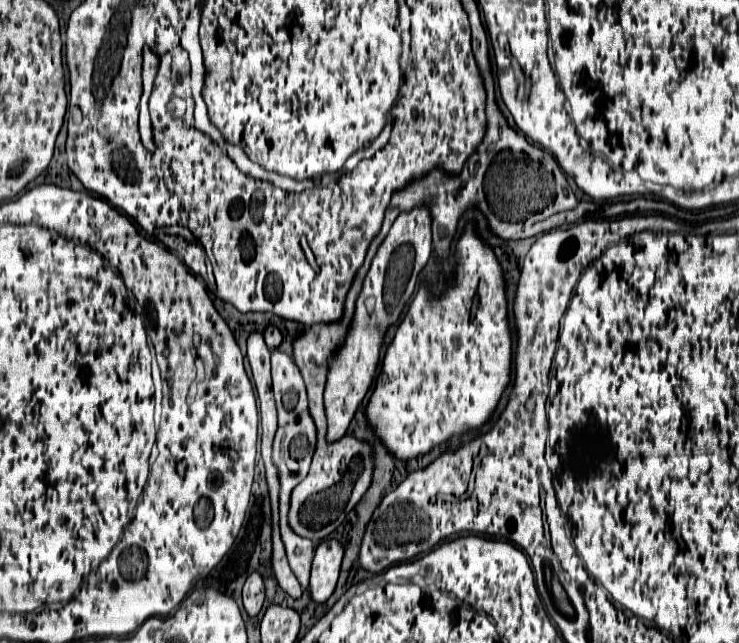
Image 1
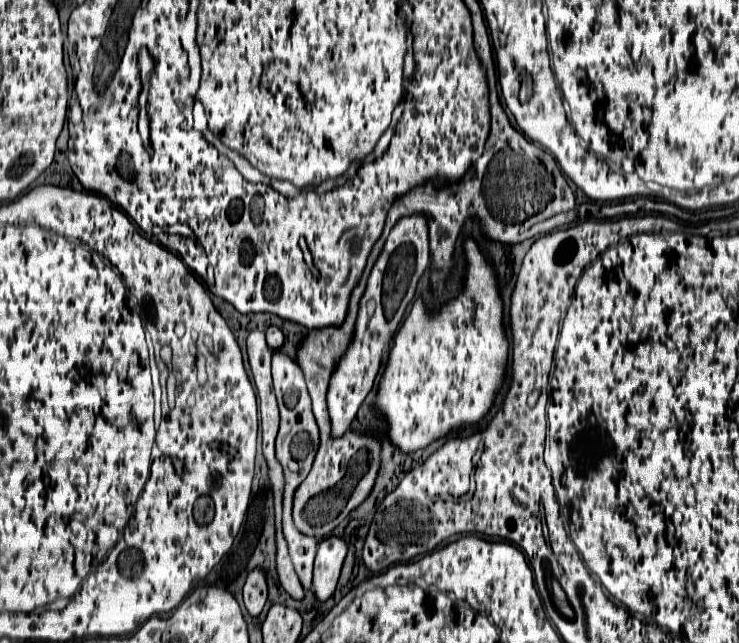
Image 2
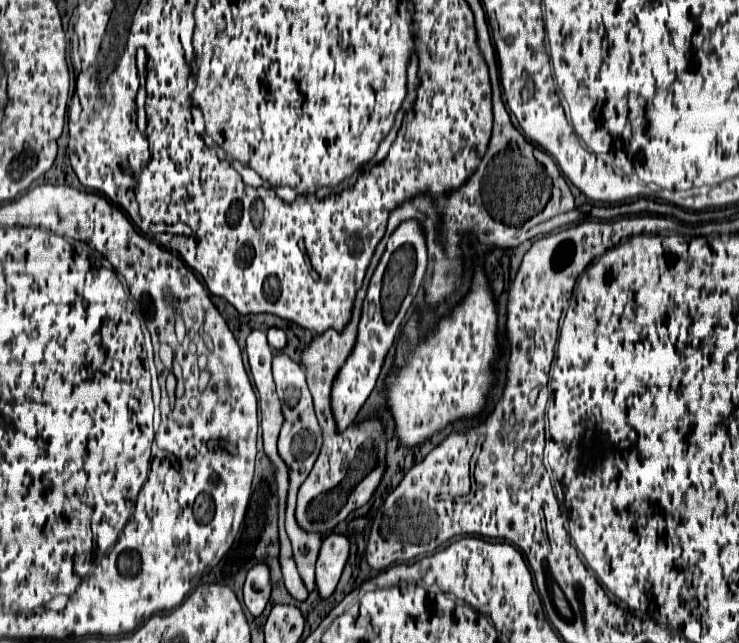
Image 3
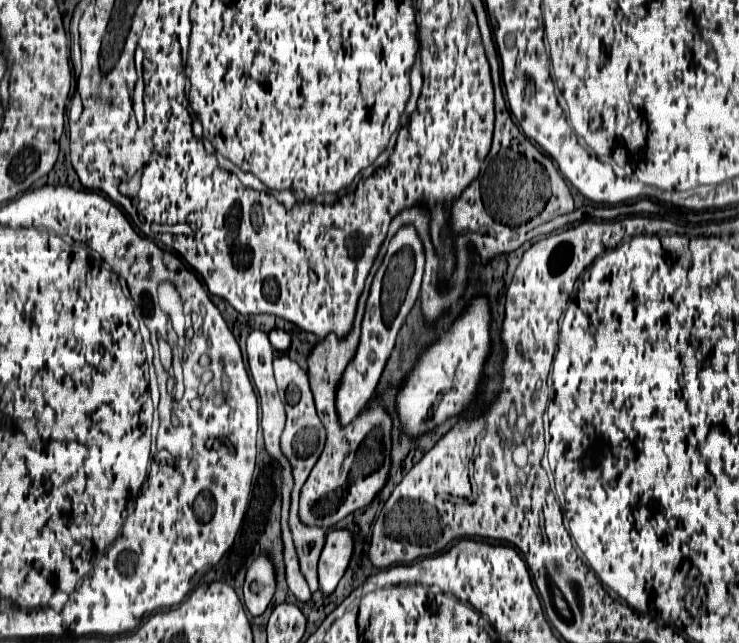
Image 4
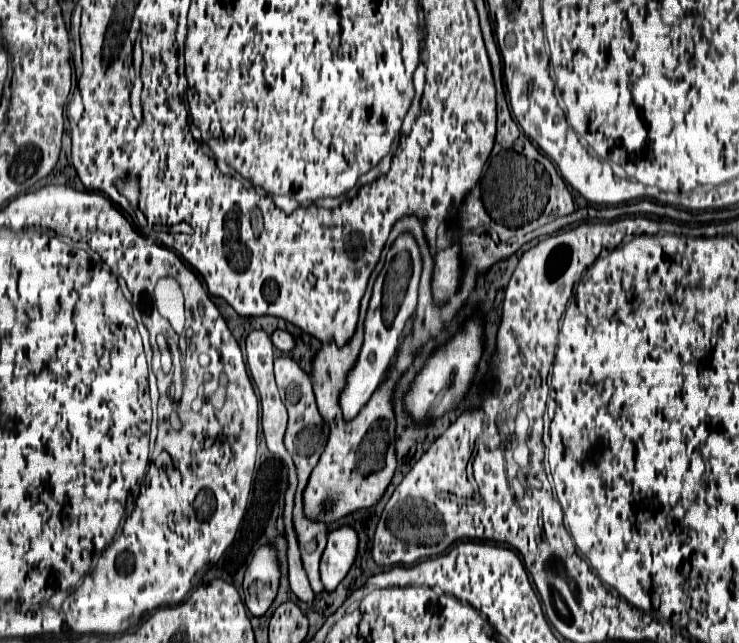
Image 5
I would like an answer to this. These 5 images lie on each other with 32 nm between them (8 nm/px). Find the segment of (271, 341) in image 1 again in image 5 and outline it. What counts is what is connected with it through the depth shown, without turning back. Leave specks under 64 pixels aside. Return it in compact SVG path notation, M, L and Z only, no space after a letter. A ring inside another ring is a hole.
M276 330L272 334L272 344L280 350L280 352L290 352L294 348L294 338L290 332L286 330Z

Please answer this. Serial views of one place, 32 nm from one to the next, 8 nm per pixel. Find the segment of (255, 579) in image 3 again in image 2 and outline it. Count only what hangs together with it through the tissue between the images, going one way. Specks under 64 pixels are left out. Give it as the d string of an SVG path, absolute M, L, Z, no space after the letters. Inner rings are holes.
M252 570L244 584L244 606L250 612L250 616L258 616L266 604L268 588L266 588L266 576L262 570Z

